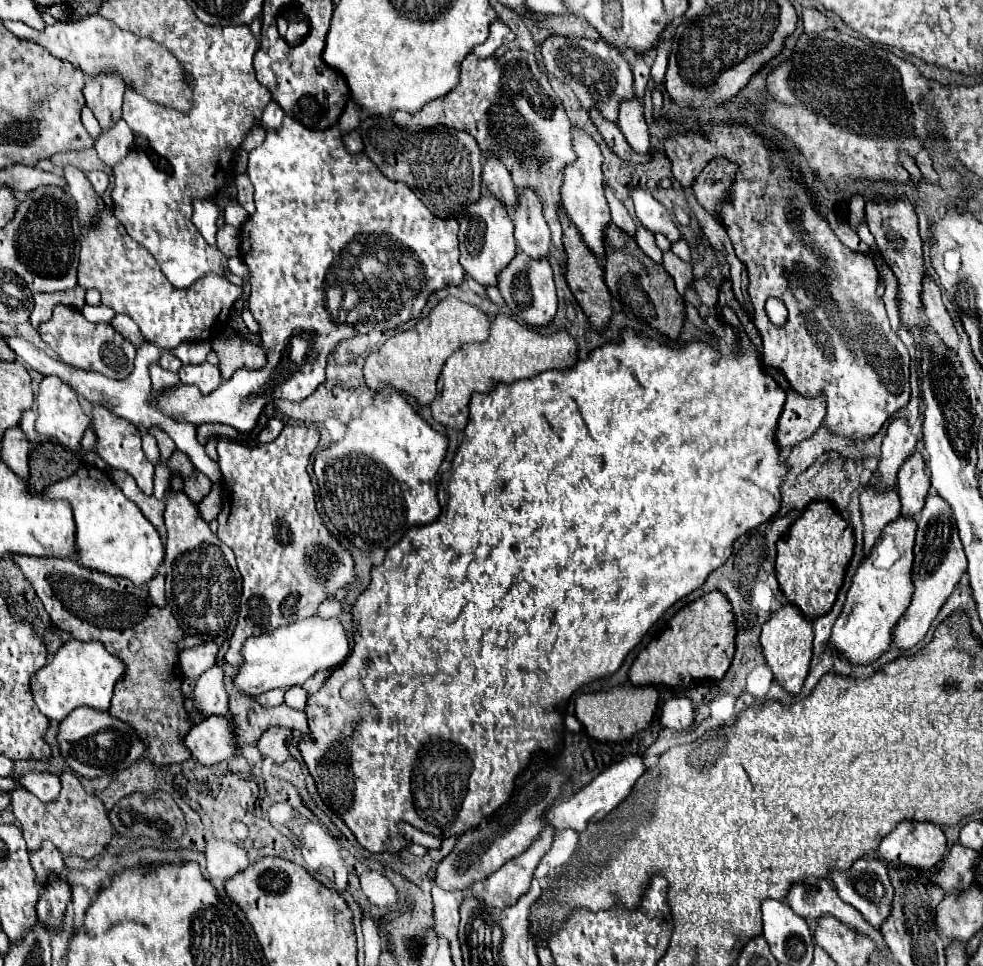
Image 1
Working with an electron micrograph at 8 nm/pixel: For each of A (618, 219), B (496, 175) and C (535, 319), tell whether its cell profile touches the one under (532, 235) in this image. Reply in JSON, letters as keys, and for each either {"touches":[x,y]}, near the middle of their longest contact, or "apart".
{"A":"apart","B":{"touches":[515,202]},"C":{"touches":[529,256]}}

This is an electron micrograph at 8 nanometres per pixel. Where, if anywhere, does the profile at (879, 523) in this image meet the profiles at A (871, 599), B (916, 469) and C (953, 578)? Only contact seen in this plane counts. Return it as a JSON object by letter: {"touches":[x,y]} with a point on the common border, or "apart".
{"A":{"touches":[881,535]},"B":{"touches":[899,502]},"C":"apart"}

